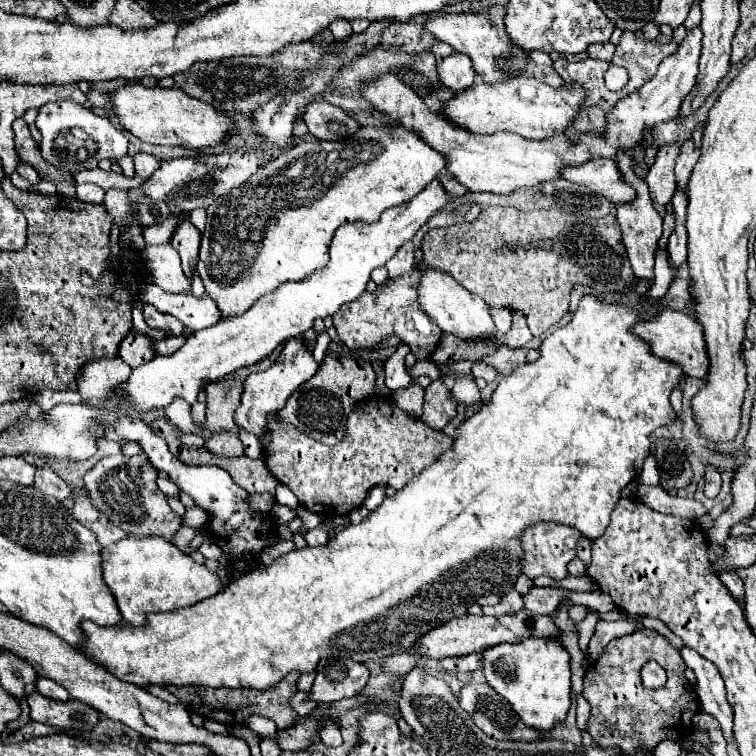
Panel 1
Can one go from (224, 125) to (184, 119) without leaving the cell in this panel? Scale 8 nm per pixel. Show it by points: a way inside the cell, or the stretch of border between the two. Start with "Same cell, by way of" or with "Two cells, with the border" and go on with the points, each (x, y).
Same cell, by way of (191, 125)

